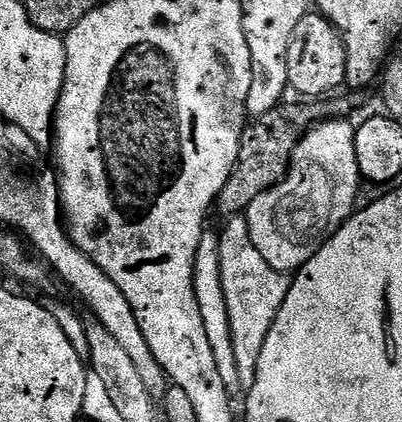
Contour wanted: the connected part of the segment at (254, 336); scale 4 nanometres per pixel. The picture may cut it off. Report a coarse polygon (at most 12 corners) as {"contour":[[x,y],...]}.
{"contour":[[250,220],[219,231],[223,295],[242,388],[291,279],[271,269]]}

